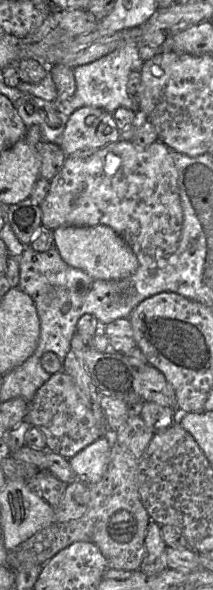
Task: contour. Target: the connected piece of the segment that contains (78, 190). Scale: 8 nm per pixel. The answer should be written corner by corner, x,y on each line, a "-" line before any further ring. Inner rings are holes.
118,140
98,149
66,156
61,169
50,180
47,195
39,207
41,225
50,230
67,225
105,225
112,228
131,248
139,265
150,270
157,267
159,259
166,259
176,251
182,231
183,209
178,172
170,149
161,141
145,149
137,149
131,141

